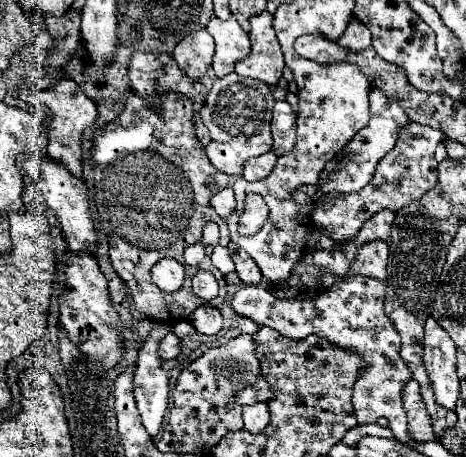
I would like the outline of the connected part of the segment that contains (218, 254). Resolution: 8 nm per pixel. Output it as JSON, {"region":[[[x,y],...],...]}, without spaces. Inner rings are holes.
{"region":[[[215,247],[215,249],[213,249],[211,261],[213,261],[213,265],[215,265],[221,273],[225,273],[225,275],[227,275],[229,271],[235,271],[235,265],[231,263],[229,253],[227,253],[227,249],[223,249],[223,247]]]}

